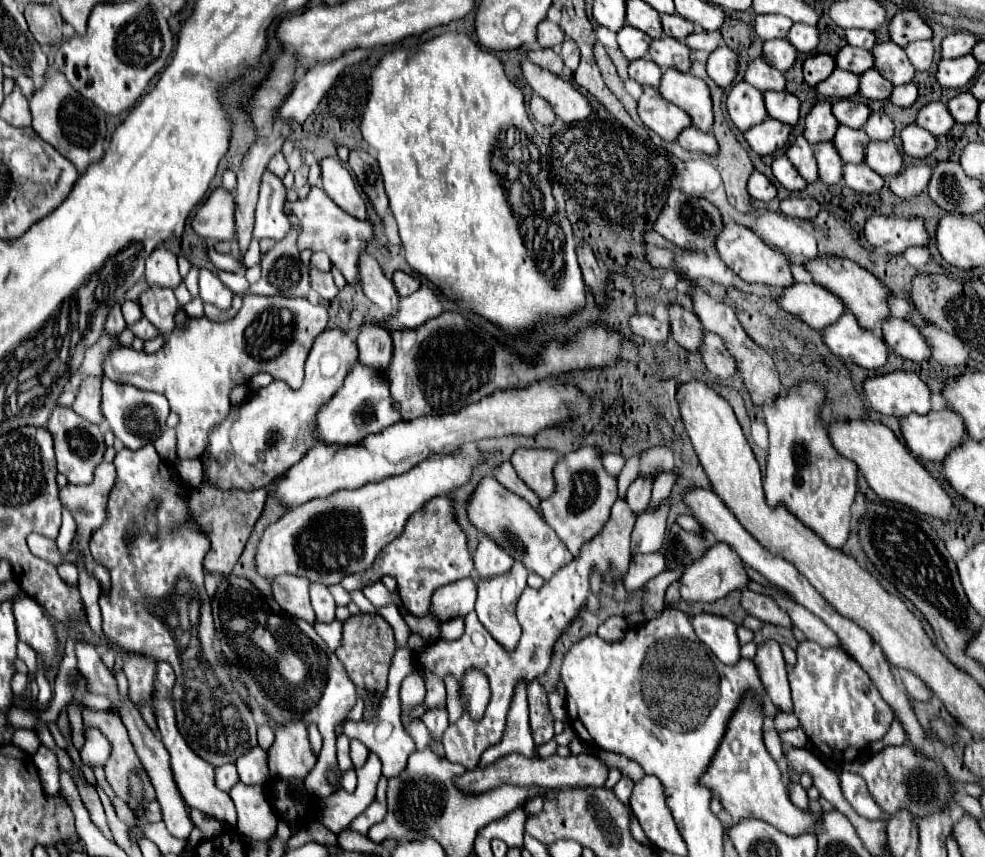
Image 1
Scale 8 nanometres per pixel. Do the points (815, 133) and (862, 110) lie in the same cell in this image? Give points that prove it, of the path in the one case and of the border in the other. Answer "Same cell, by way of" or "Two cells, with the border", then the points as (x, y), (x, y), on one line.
Two cells, with the border (831, 102), (832, 116), (835, 117), (837, 123), (839, 123), (840, 126)

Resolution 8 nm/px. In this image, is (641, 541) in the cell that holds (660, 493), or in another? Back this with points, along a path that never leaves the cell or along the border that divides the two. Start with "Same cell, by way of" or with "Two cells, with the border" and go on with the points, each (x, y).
Two cells, with the border (644, 512), (654, 512), (661, 504), (663, 504), (664, 502), (666, 502), (666, 500), (669, 499)

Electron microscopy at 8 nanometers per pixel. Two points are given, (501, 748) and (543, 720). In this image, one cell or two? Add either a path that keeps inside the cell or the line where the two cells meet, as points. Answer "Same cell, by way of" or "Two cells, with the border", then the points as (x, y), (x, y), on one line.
Two cells, with the border (527, 685), (529, 724), (532, 733), (532, 740), (536, 744)

